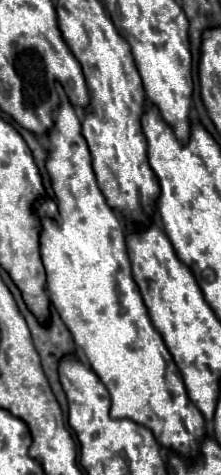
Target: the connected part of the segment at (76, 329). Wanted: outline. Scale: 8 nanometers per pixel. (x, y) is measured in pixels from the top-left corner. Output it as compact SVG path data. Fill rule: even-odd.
M55 84L59 92L59 108L53 118L53 126L47 132L49 150L47 150L47 174L51 178L51 188L55 192L55 202L59 206L59 218L45 218L39 232L39 252L41 262L47 272L47 292L51 304L57 308L61 320L73 334L75 346L87 356L91 368L101 378L105 388L111 394L111 416L129 418L153 432L153 436L165 446L177 450L181 456L193 458L197 454L199 442L205 430L205 418L197 406L189 400L183 386L181 374L169 354L163 338L153 328L141 292L131 276L131 264L125 246L125 234L121 220L115 210L107 204L103 192L95 182L91 168L91 154L85 138L81 136L81 122L75 114L75 108L67 100L63 86Z

